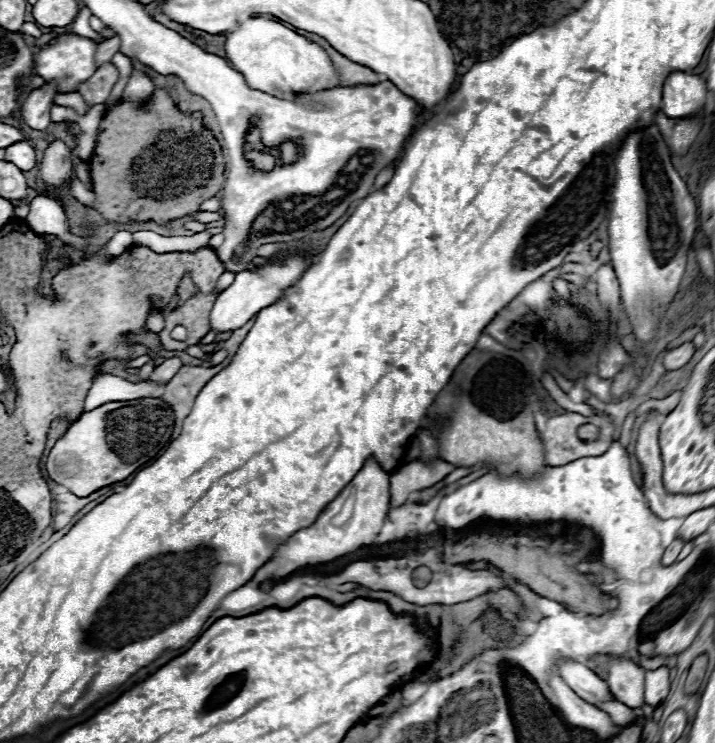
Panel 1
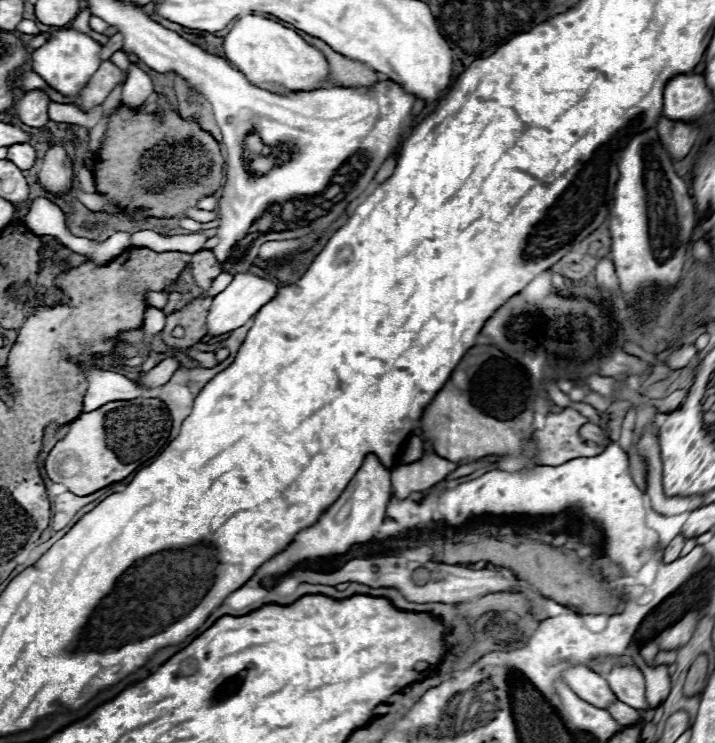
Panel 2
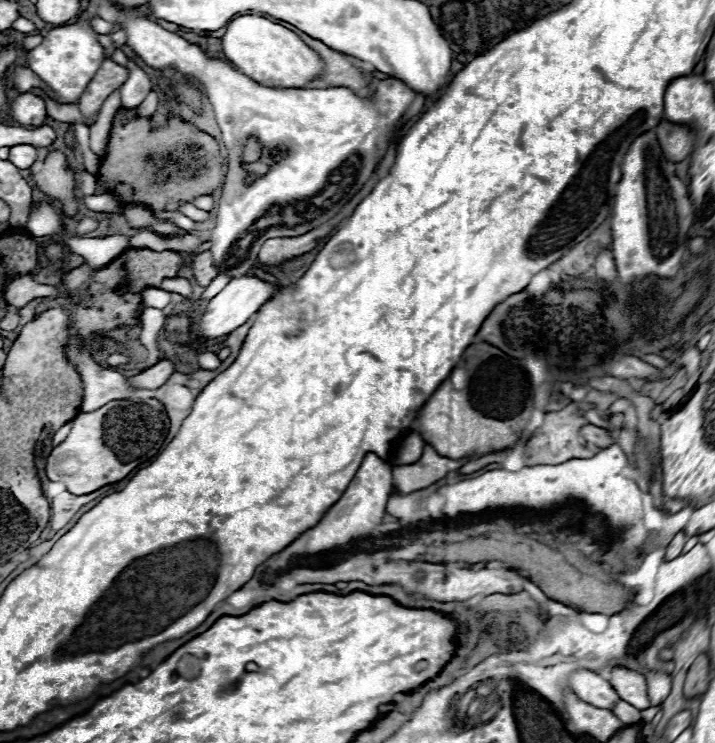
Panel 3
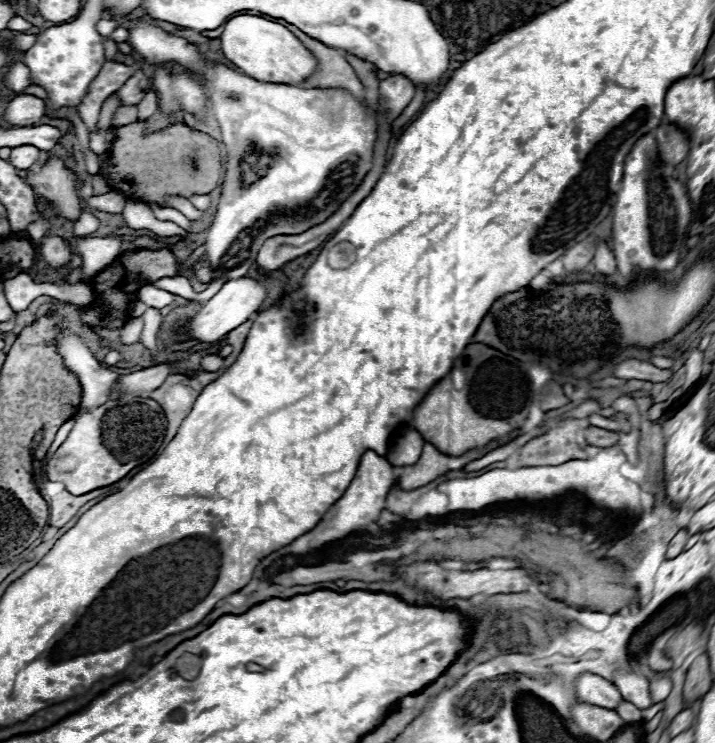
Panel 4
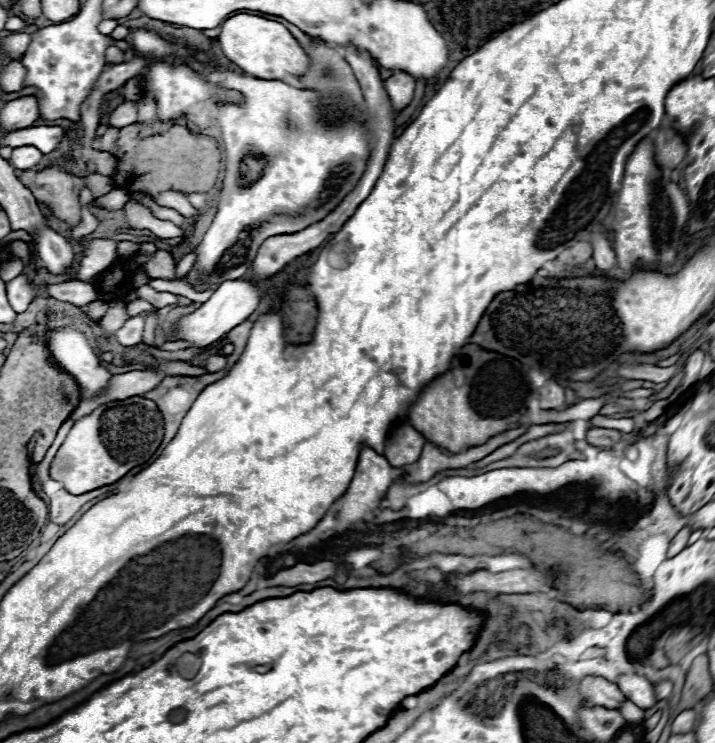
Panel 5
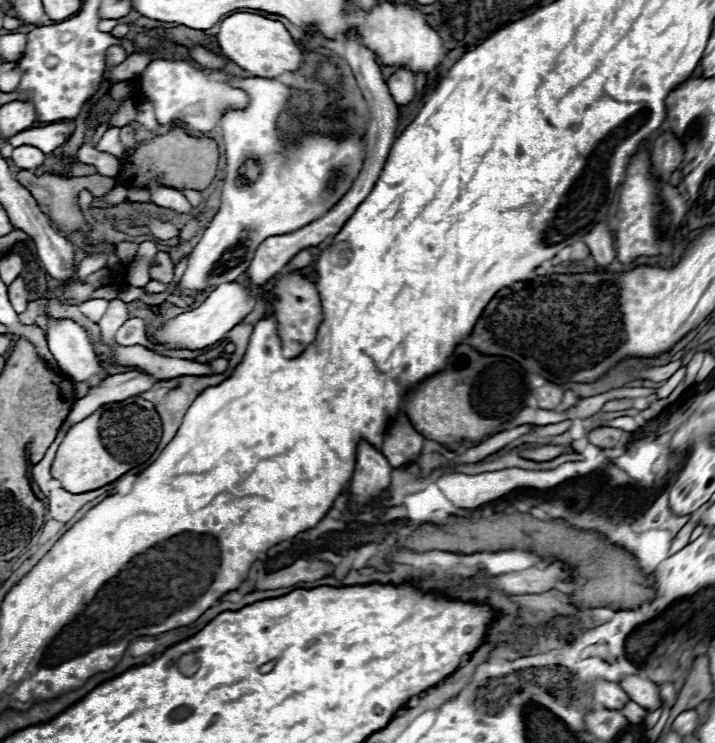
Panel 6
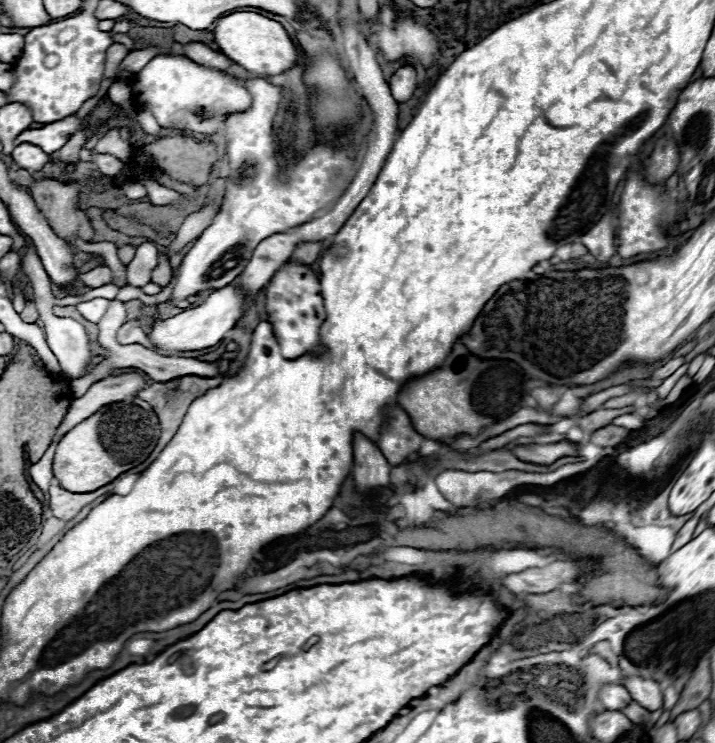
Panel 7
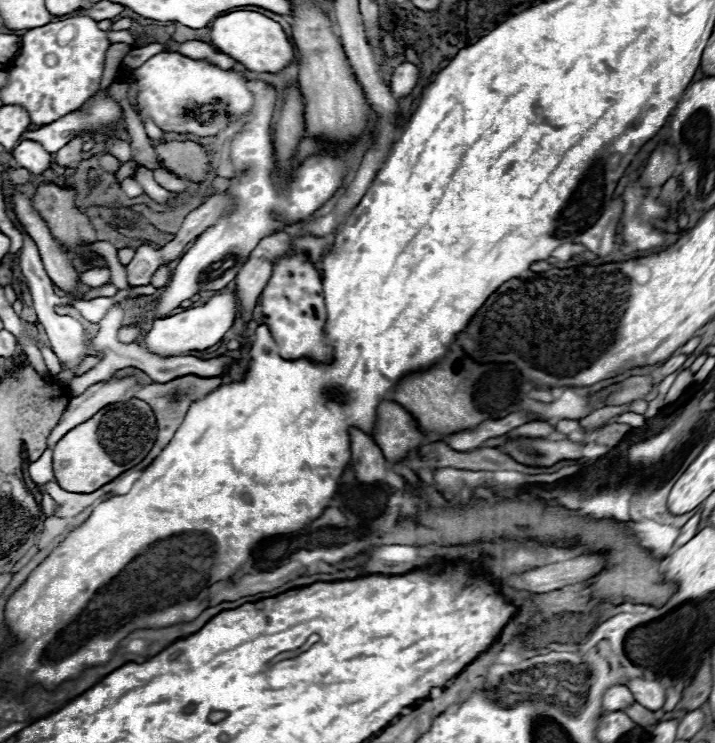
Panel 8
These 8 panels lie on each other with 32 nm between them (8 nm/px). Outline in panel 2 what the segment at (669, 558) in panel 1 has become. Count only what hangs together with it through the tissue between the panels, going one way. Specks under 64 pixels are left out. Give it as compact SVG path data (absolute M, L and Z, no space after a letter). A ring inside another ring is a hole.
M678 534L678 536L666 546L666 550L664 550L664 562L672 562L672 560L676 560L676 558L680 556L680 550L682 550L684 542L686 542L686 538L684 538L682 534Z

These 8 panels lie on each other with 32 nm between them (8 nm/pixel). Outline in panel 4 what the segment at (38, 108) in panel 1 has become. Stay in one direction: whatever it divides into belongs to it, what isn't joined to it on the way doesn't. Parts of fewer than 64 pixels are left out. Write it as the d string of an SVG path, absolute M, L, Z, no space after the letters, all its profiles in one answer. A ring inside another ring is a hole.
M32 94L16 96L8 102L2 122L6 128L24 128L24 126L36 126L44 116L44 102Z

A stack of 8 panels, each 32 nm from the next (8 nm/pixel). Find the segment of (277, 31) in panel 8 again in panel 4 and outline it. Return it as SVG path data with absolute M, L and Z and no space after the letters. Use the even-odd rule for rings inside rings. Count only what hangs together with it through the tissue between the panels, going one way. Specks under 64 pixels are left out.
M238 14L224 24L224 32L220 36L224 56L234 62L244 74L262 80L262 82L302 82L306 80L314 68L314 56L302 46L302 42L282 24L272 22L254 14Z

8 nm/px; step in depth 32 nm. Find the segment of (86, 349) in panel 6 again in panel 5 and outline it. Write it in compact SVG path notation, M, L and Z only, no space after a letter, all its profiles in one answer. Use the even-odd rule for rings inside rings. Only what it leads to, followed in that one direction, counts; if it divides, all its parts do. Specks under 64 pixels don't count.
M52 326L48 346L58 364L86 388L84 398L92 398L100 392L112 374L100 366L98 356L88 344L84 332L74 326Z

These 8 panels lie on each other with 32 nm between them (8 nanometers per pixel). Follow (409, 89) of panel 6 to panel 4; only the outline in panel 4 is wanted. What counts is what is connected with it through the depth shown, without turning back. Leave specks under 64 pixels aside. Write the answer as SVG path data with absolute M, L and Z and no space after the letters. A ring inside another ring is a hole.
M394 74L380 82L380 94L382 94L384 108L388 112L388 120L394 120L410 104L414 96L414 84L402 74Z

